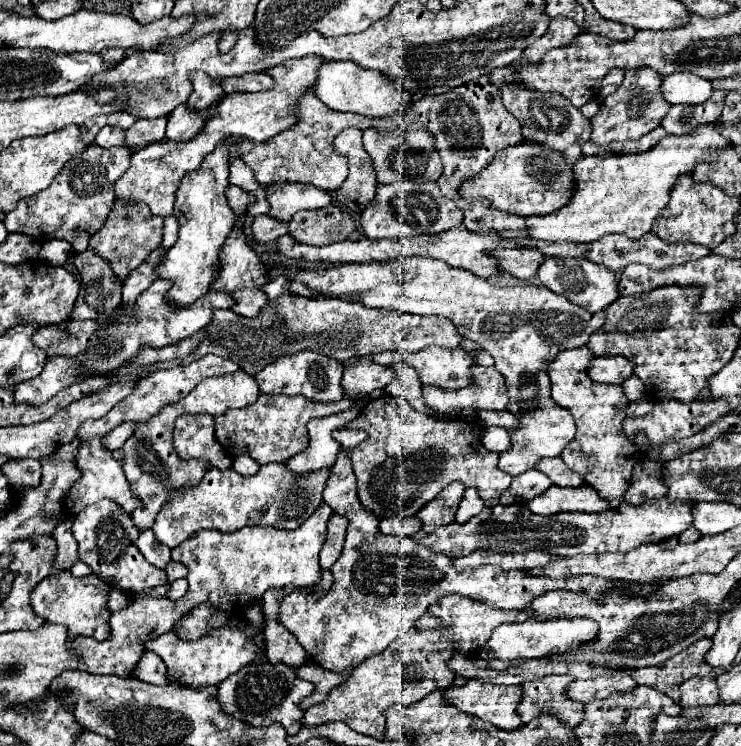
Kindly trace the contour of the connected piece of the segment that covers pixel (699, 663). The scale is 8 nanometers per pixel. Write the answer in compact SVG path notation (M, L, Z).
M702 638L682 650L678 656L666 660L660 666L646 666L630 670L638 685L647 685L678 702L678 684L694 676L710 677L711 666L704 660L704 654L712 646L711 638Z

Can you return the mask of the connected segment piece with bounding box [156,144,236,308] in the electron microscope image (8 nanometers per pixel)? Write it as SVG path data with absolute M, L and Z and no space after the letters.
M218 144L210 156L202 162L198 172L190 172L190 176L182 178L182 184L176 192L174 216L180 222L180 232L176 244L166 250L162 260L156 266L158 278L174 282L166 292L166 298L176 308L186 308L194 304L198 298L206 296L210 284L214 282L218 268L218 246L228 236L236 218L230 206L226 204L224 190L228 186L228 146Z

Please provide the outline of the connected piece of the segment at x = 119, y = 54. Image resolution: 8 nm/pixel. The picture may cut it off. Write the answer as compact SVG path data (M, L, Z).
M104 48L102 52L100 52L100 56L104 58L104 62L108 62L108 64L118 64L122 58L124 58L124 50L122 48Z

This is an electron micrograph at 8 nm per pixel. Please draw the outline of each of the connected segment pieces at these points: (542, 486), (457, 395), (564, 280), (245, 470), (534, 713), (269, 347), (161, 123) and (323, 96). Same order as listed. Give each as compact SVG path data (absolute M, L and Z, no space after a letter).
M526 470L522 476L514 476L510 488L502 494L502 504L508 502L506 496L518 496L522 500L532 500L546 492L552 486L552 480L538 470Z
M474 364L470 368L472 372L472 382L466 388L460 390L444 390L440 386L422 386L422 400L426 406L438 410L438 412L452 412L452 410L506 410L508 406L508 388L504 382L504 376L492 366L492 368L484 368Z
M546 258L538 270L538 278L544 286L566 296L570 302L586 308L588 312L600 312L618 298L618 280L614 272L610 272L608 268L602 268L600 264L588 262L588 260Z
M236 456L232 468L234 468L236 472L244 474L244 476L252 476L252 474L256 474L256 472L260 470L260 464L254 462L252 456Z
M544 676L532 682L524 682L522 702L518 704L518 714L522 722L530 722L538 716L552 716L574 730L584 720L584 704L568 698L566 688L570 686L572 676Z
M284 294L260 310L258 316L246 318L232 310L214 310L210 324L204 328L204 340L198 350L186 360L192 362L204 354L216 354L234 360L246 374L254 376L266 364L280 356L292 356L300 350L322 352L338 362L346 362L354 356L376 354L384 350L422 350L426 346L456 348L462 336L456 326L446 318L416 316L394 310L372 310L358 302L344 302L336 298L308 300L304 296Z
M166 118L162 120L136 120L132 128L126 130L126 148L136 150L146 144L164 140L164 128L166 128Z
M322 62L318 68L314 94L332 110L358 112L374 118L402 114L408 110L408 104L412 100L408 92L394 88L392 82L386 82L386 78L380 72L366 70L354 62Z

